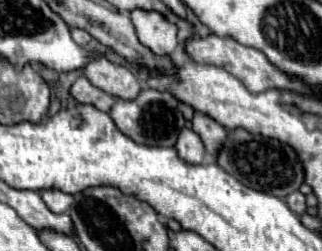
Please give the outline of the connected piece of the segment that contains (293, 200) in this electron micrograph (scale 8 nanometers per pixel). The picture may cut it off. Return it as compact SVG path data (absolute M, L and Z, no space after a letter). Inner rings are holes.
M300 191L290 193L290 195L286 197L286 203L288 203L288 207L290 207L296 215L302 215L302 213L306 211L306 197L304 197Z

